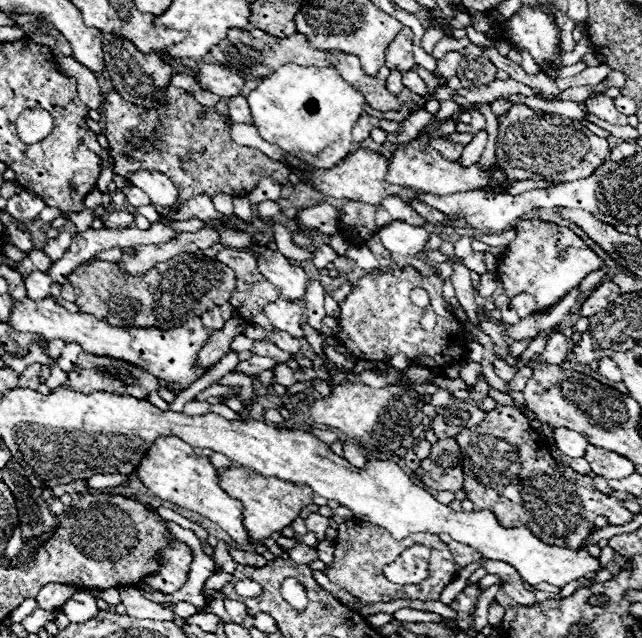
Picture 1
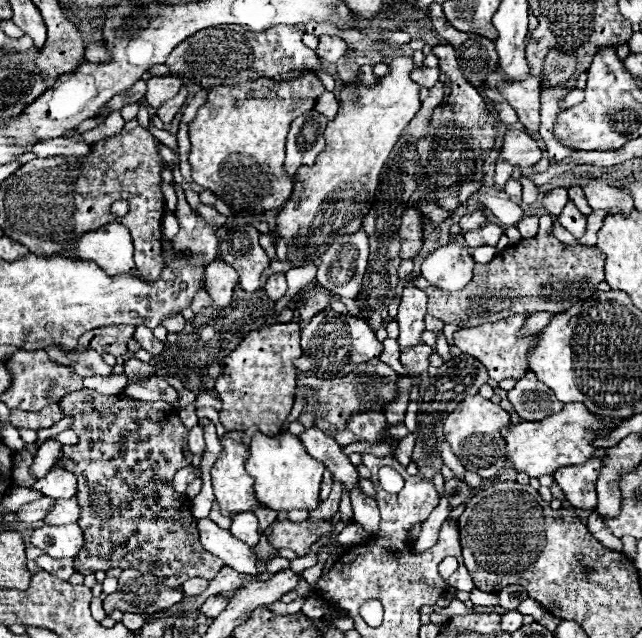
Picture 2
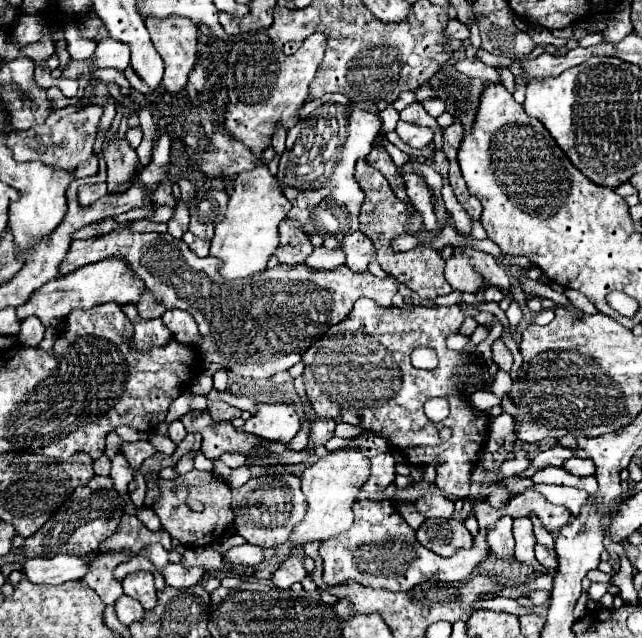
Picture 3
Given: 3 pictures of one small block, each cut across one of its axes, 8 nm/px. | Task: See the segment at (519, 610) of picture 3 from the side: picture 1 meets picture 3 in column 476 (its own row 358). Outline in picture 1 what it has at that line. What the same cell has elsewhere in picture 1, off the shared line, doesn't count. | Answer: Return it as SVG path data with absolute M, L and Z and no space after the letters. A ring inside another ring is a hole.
M606 356L606 358L602 358L600 360L600 368L598 368L598 372L604 376L604 378L608 378L608 380L612 380L612 382L620 382L622 380L622 374L620 374L620 368Z

